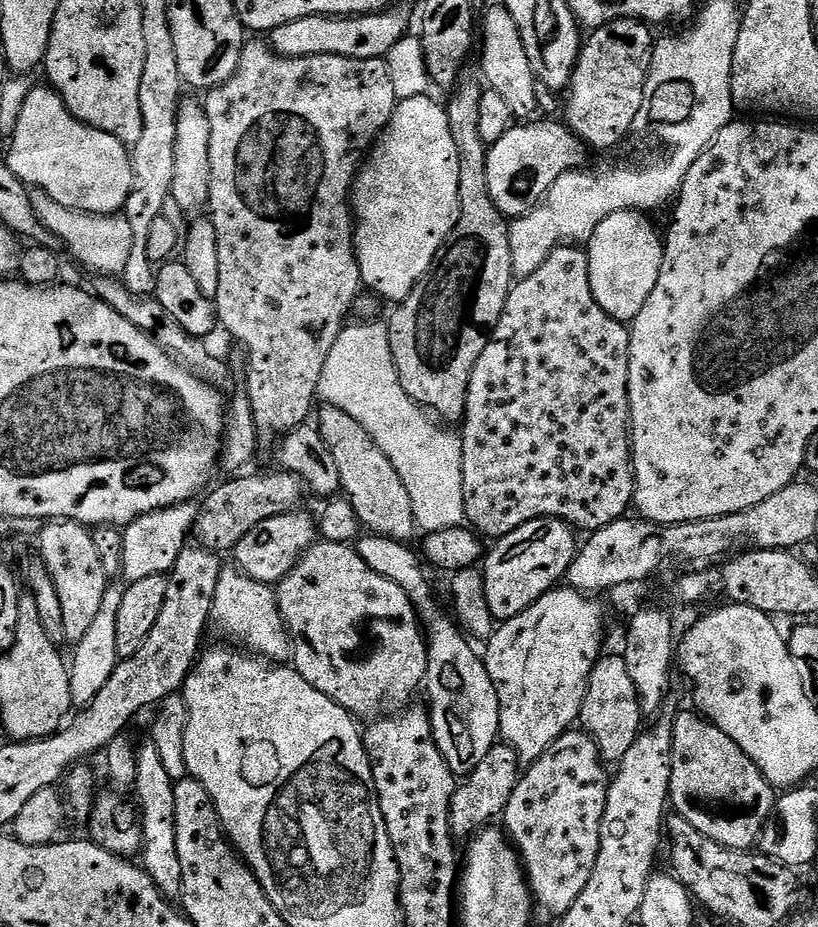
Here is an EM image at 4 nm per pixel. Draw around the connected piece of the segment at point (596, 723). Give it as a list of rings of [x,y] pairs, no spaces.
[[[605,655],[592,672],[588,683],[588,693],[582,702],[579,723],[600,746],[601,757],[605,761],[619,762],[630,746],[640,735],[644,722],[640,696],[634,686],[634,678],[630,678],[626,670],[626,662],[621,655]]]

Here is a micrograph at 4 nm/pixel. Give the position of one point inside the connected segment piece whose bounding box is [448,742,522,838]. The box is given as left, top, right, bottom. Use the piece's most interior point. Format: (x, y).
(486, 793)

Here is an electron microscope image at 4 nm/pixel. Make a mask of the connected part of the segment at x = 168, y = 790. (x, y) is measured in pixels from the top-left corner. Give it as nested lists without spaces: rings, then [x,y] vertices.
[[[151,742],[139,745],[137,751],[137,780],[134,785],[135,799],[138,801],[140,825],[144,835],[142,867],[152,876],[152,881],[160,887],[160,893],[169,898],[181,895],[182,862],[178,858],[178,838],[176,837],[176,815],[174,814],[174,790],[176,785],[162,766],[158,750]]]

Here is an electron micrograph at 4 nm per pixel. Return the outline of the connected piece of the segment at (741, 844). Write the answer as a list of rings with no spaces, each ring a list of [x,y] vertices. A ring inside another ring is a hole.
[[[692,712],[671,721],[671,807],[706,838],[727,848],[751,849],[773,815],[774,789],[762,770],[718,726]]]

